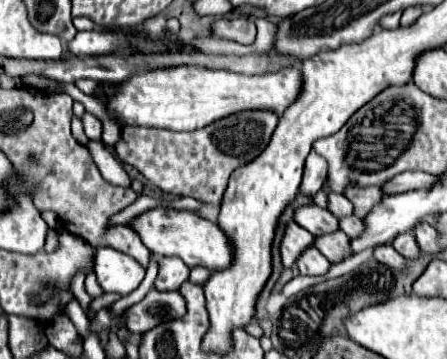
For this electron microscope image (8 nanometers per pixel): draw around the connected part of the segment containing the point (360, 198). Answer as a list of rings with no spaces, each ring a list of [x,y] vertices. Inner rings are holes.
[[[349,187],[349,191],[345,191],[345,197],[349,197],[349,201],[355,205],[355,215],[359,219],[365,219],[369,215],[369,211],[383,199],[383,191],[381,187]]]

